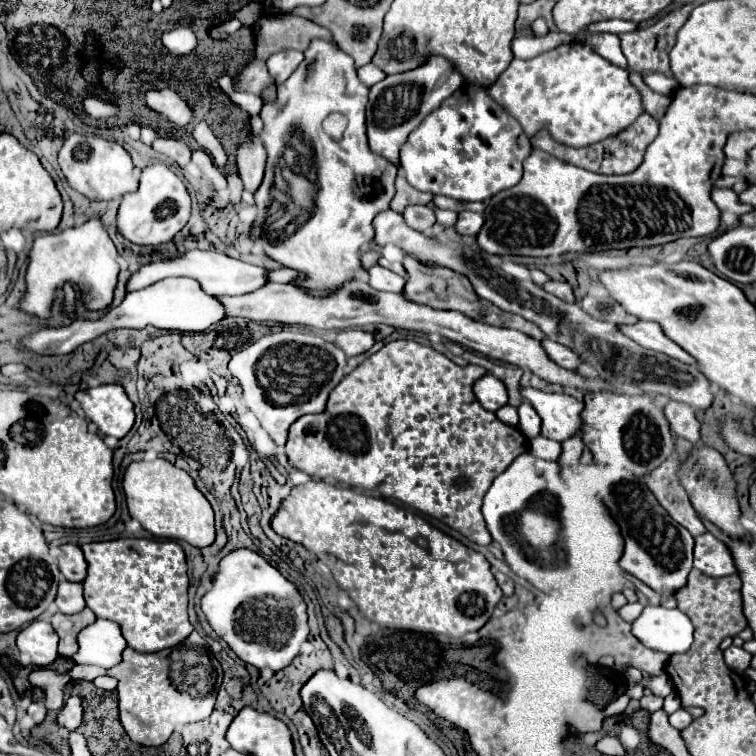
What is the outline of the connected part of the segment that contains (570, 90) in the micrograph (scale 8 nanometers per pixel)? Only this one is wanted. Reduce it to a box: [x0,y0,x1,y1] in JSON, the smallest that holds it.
[489,42,641,144]

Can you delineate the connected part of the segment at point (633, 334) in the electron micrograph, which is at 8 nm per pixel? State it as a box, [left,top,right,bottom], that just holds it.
[617,322,695,364]

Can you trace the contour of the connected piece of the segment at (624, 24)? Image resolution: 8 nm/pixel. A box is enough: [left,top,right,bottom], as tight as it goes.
[589,20,637,34]

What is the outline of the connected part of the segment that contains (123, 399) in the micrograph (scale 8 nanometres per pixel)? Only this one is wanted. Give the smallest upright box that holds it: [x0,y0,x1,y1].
[75,384,135,438]

